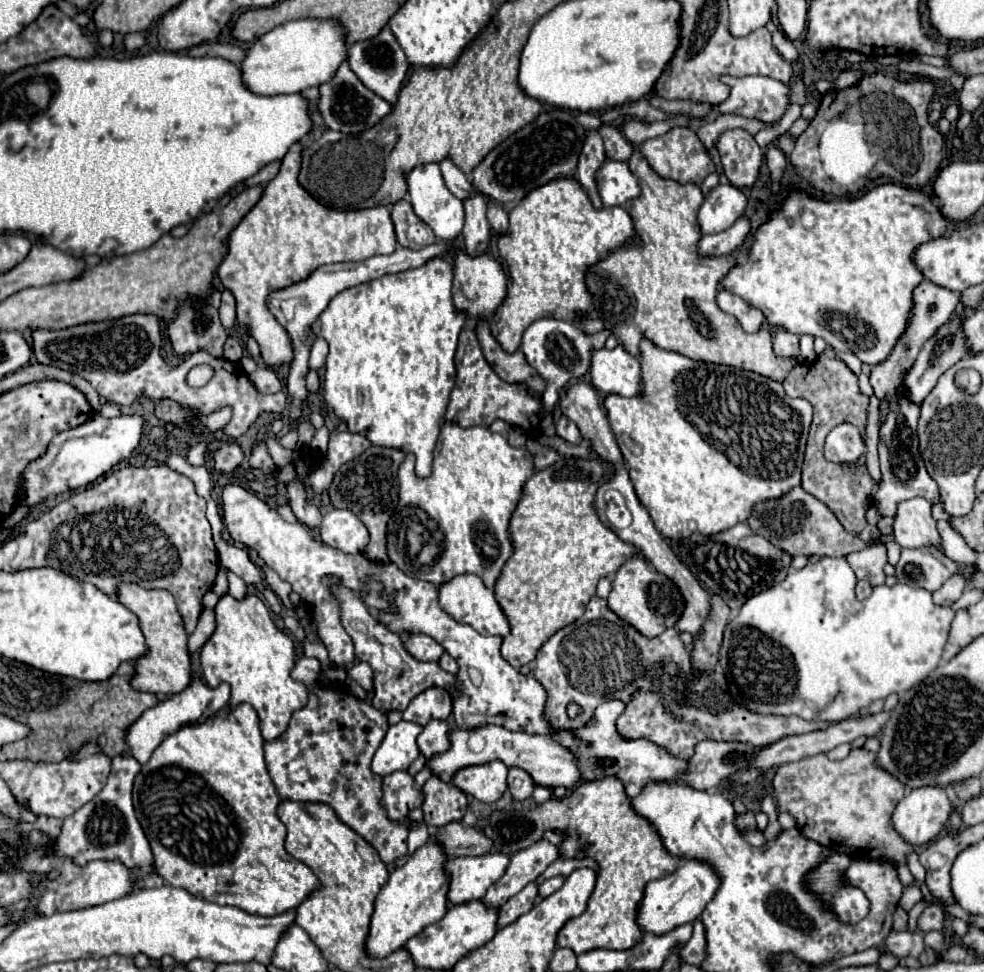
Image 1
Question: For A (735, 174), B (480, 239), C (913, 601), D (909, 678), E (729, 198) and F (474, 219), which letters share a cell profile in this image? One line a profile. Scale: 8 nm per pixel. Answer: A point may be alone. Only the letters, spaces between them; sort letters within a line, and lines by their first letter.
A
B F
C D
E

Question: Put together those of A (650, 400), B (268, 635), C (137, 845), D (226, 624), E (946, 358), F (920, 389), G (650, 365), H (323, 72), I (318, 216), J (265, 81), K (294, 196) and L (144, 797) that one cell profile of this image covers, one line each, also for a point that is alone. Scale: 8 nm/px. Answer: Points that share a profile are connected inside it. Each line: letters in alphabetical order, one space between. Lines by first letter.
A G
B D
C
E F
H J
I K
L

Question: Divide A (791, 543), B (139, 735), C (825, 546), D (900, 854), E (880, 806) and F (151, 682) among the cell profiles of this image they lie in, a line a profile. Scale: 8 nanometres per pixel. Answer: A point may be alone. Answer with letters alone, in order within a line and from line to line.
A C
B
D E
F

